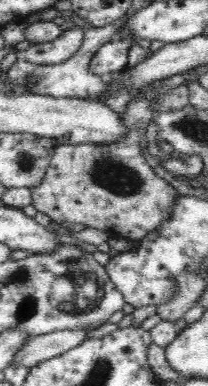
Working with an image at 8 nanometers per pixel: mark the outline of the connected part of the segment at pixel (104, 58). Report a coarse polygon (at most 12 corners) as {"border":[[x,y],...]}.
{"border":[[124,39],[102,45],[90,72],[107,78],[127,66],[130,47]]}

